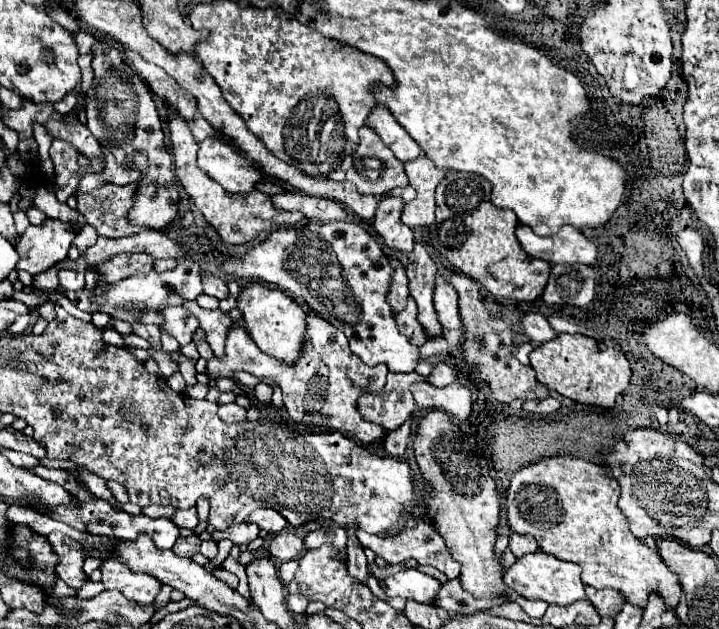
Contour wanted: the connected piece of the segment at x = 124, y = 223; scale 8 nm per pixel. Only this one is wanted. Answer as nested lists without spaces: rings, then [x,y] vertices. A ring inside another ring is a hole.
[[[104,182],[96,190],[88,194],[76,194],[78,212],[86,218],[86,224],[92,226],[100,236],[106,238],[122,238],[142,228],[130,226],[126,214],[132,206],[134,198],[134,184],[116,186],[112,182]]]

